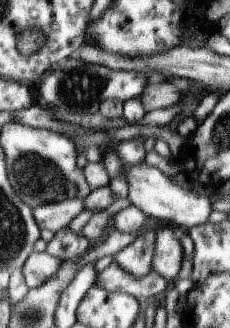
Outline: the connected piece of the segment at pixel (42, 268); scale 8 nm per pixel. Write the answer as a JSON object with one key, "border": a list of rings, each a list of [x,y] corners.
{"border":[[[33,251],[21,269],[26,284],[29,288],[38,288],[42,283],[48,282],[48,279],[58,272],[62,262],[63,260],[48,254],[46,251]]]}

